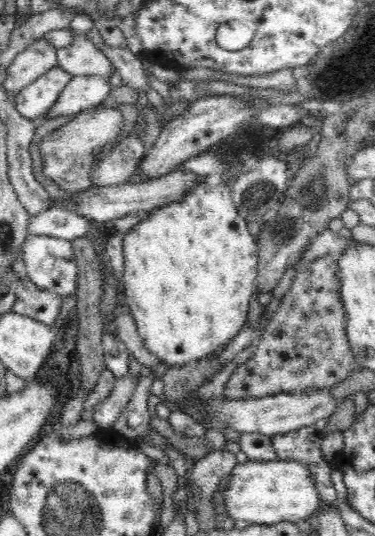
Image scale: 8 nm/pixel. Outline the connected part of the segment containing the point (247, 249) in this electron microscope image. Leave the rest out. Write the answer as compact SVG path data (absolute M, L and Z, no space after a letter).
M198 182L175 202L142 214L123 237L123 259L125 299L137 331L148 351L170 368L212 357L245 325L248 303L256 291L258 244L238 213L226 182L216 186Z

